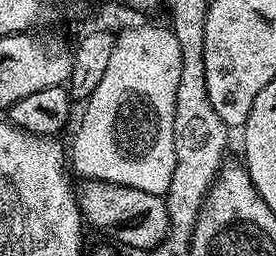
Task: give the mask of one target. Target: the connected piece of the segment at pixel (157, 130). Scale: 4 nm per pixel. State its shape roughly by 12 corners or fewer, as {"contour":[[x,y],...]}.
{"contour":[[174,58],[108,60],[72,170],[165,195]]}

